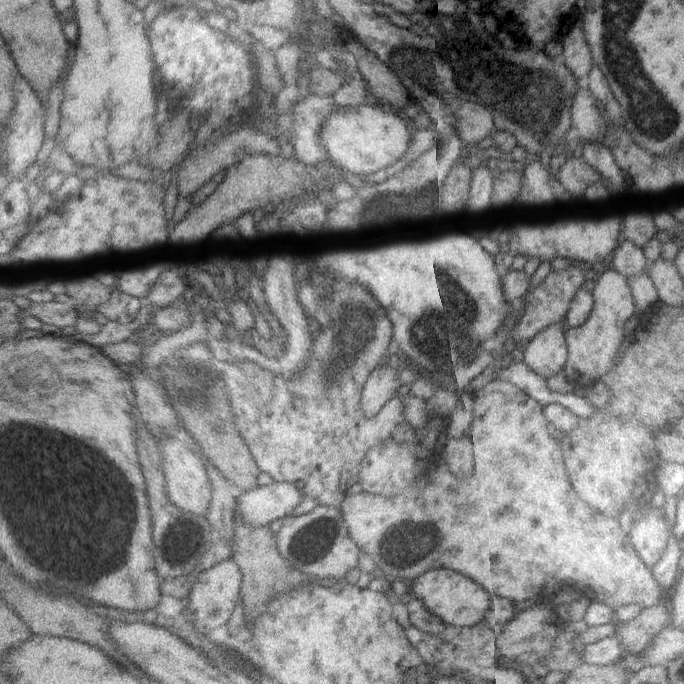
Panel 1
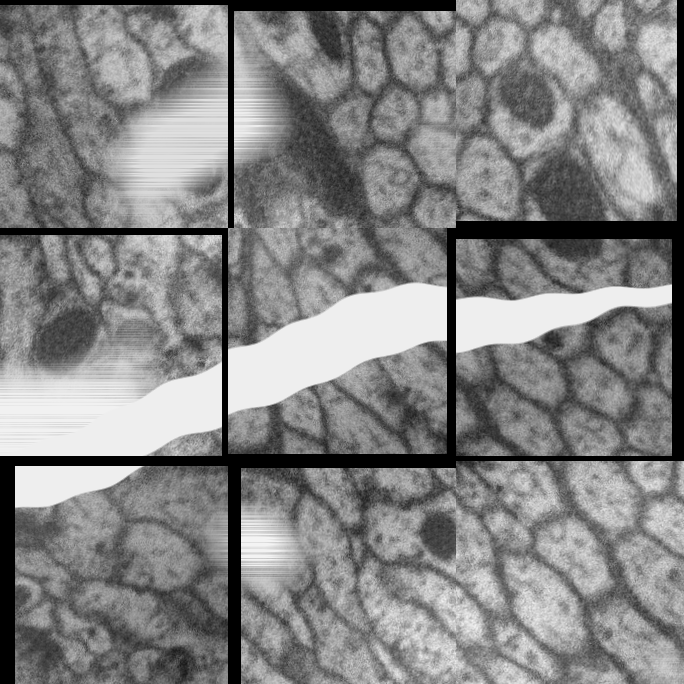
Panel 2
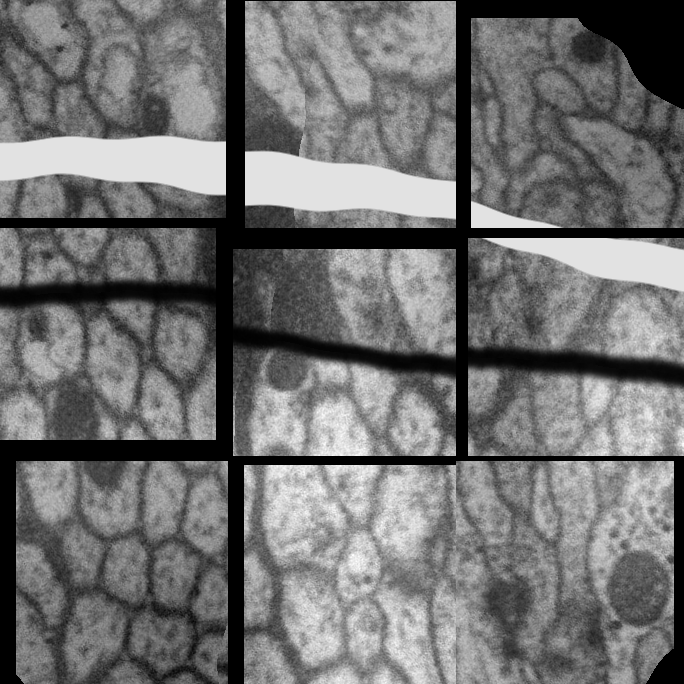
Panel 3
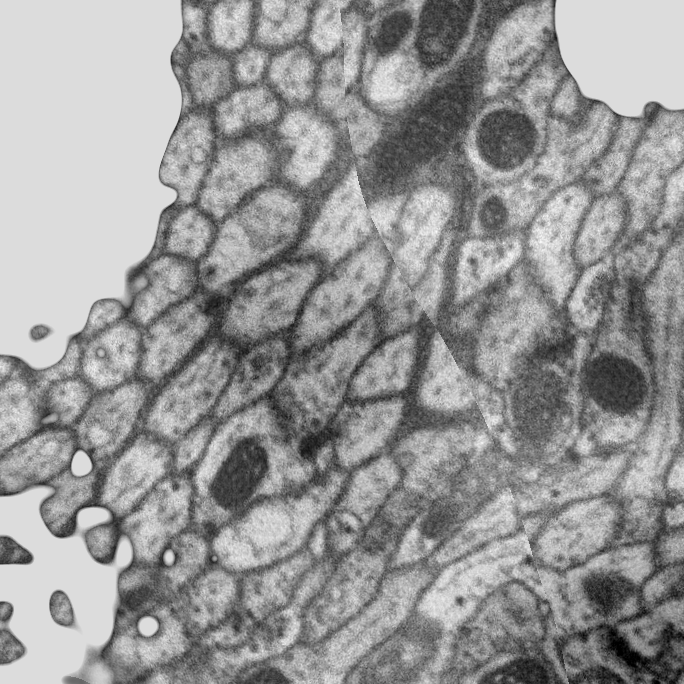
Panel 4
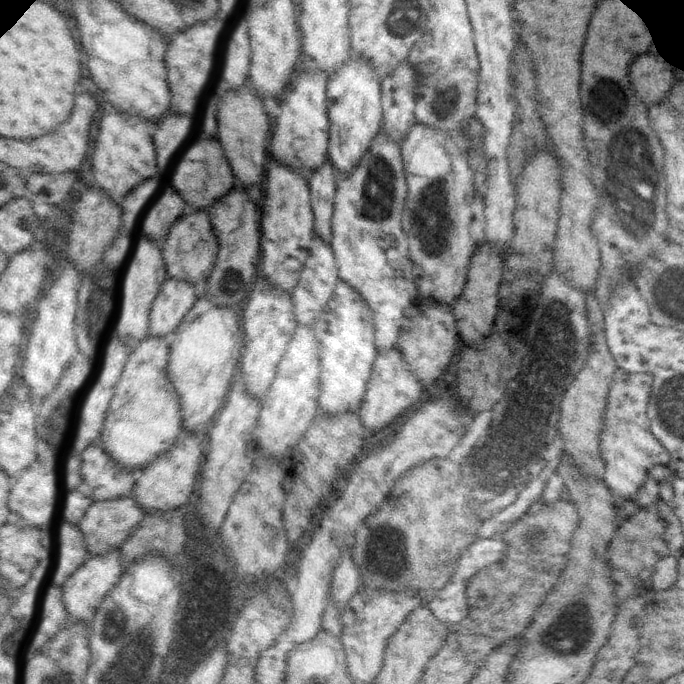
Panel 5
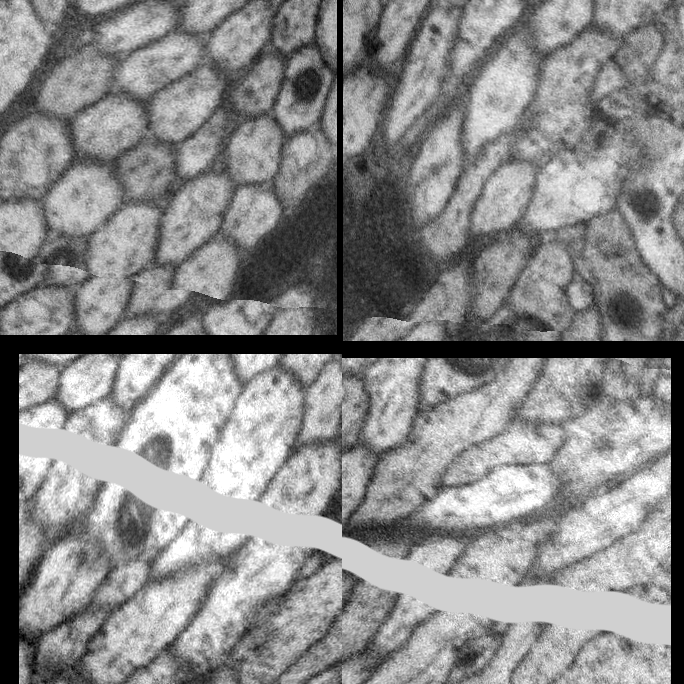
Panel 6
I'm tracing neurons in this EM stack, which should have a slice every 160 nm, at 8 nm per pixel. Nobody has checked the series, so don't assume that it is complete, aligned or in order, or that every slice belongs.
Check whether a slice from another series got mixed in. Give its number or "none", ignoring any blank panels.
1

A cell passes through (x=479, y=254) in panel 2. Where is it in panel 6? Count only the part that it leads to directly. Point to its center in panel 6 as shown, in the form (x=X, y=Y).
(x=99, y=300)

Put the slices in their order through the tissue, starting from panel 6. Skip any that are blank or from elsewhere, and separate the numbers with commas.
6, 3, 2, 4, 5

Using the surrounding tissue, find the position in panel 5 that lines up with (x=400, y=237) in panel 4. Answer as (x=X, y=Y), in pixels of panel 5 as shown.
(x=261, y=442)

